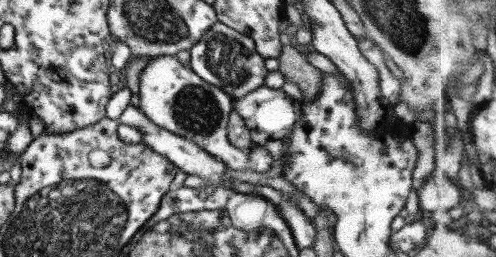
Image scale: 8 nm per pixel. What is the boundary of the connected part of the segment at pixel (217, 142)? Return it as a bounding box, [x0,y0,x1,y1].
[137,56,251,172]

